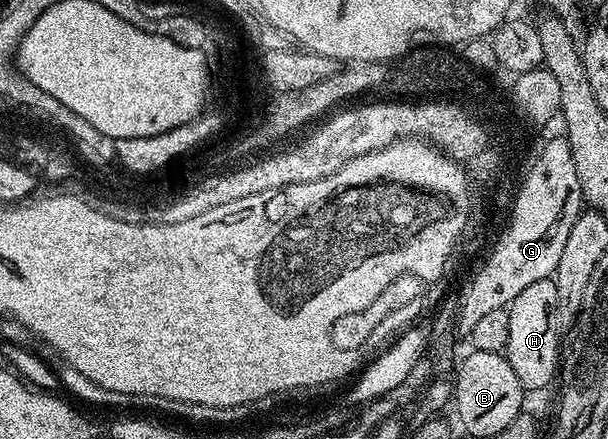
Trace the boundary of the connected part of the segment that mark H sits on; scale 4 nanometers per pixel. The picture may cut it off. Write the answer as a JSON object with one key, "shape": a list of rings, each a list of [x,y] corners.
{"shape":[[[548,279],[541,283],[532,283],[530,287],[525,287],[525,291],[521,291],[521,295],[517,295],[517,299],[513,299],[513,303],[507,309],[507,314],[509,315],[509,343],[505,350],[505,356],[509,363],[509,367],[513,367],[513,375],[517,375],[517,379],[523,384],[524,390],[531,391],[531,389],[543,389],[550,381],[554,382],[556,380],[561,364],[561,337],[559,341],[561,330],[559,327],[559,316],[557,315],[557,287],[555,286],[554,280]]]}

